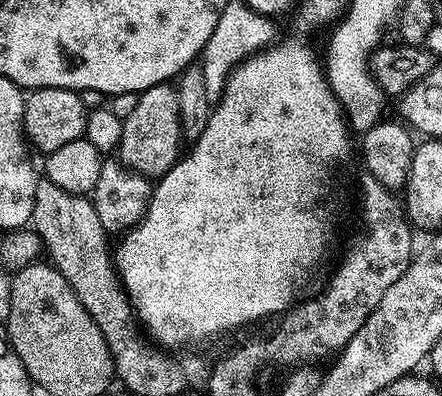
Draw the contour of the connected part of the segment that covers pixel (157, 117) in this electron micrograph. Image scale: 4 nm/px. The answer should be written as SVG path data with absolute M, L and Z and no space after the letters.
M175 85L152 86L140 91L134 112L123 120L122 136L118 147L118 158L134 174L149 180L159 180L181 157L182 139L178 120L178 96Z

